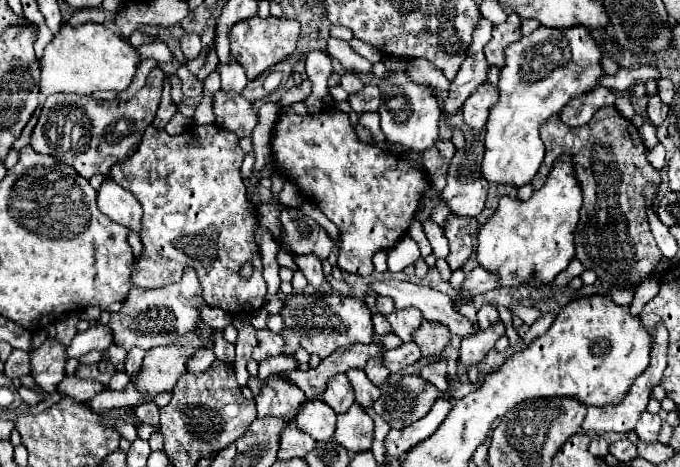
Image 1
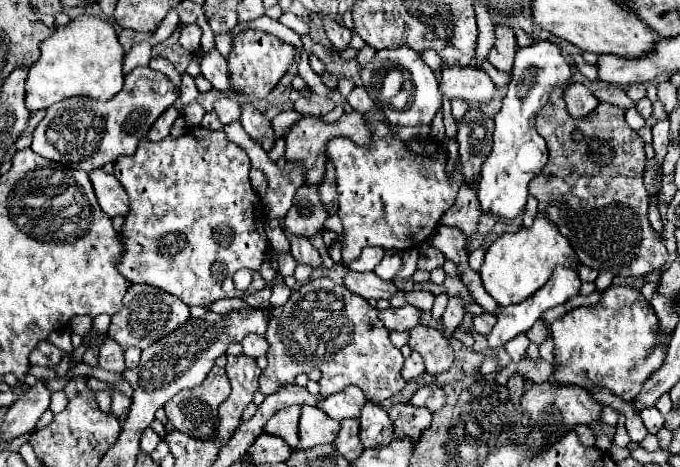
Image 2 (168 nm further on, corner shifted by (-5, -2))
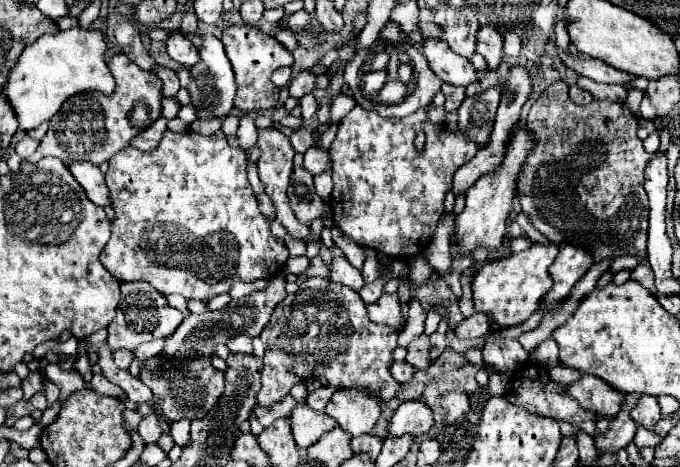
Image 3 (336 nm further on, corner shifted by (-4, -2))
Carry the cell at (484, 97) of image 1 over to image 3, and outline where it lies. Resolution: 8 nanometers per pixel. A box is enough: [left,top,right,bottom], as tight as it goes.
[423,39,477,85]

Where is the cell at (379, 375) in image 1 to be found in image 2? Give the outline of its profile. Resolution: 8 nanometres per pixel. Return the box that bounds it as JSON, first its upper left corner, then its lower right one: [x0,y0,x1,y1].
[260,277,406,405]

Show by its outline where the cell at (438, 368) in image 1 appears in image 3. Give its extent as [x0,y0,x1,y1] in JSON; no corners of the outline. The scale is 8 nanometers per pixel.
[385,401,433,437]

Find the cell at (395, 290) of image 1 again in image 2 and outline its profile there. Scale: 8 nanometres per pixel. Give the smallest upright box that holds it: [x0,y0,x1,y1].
[344,271,404,301]

